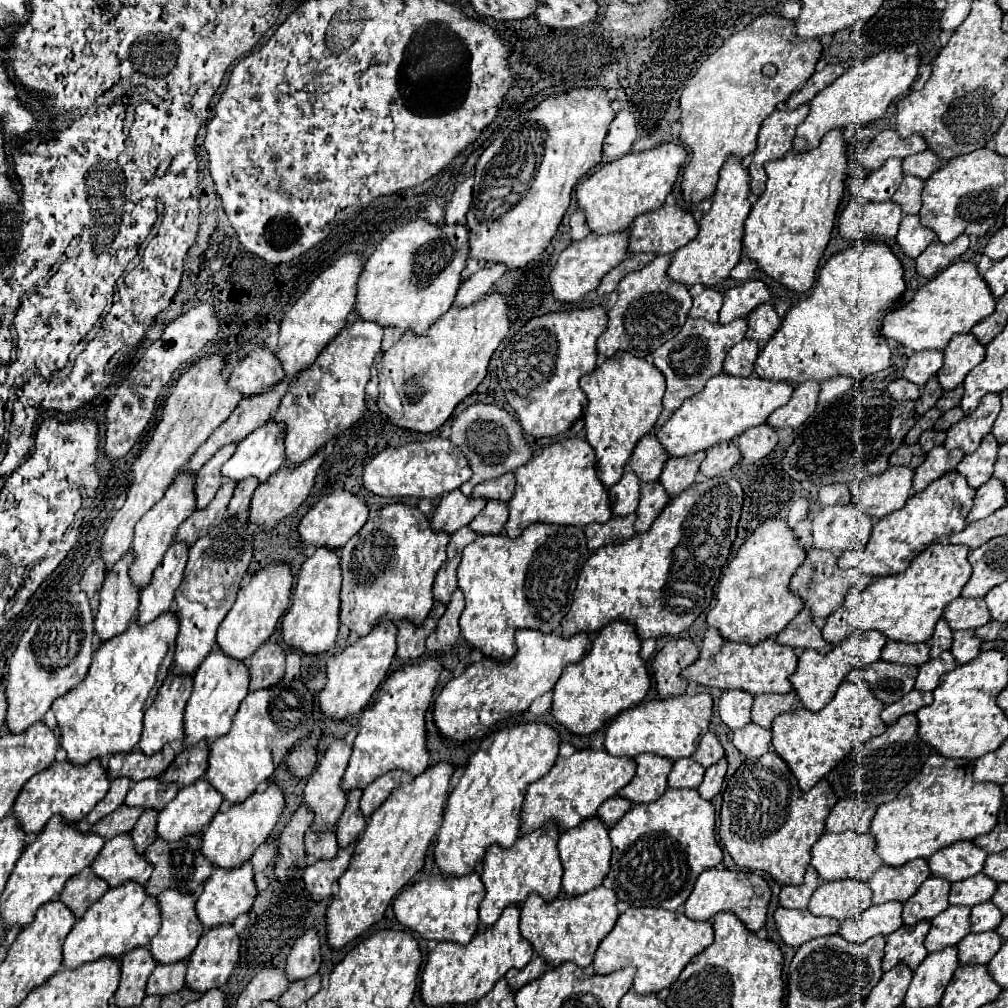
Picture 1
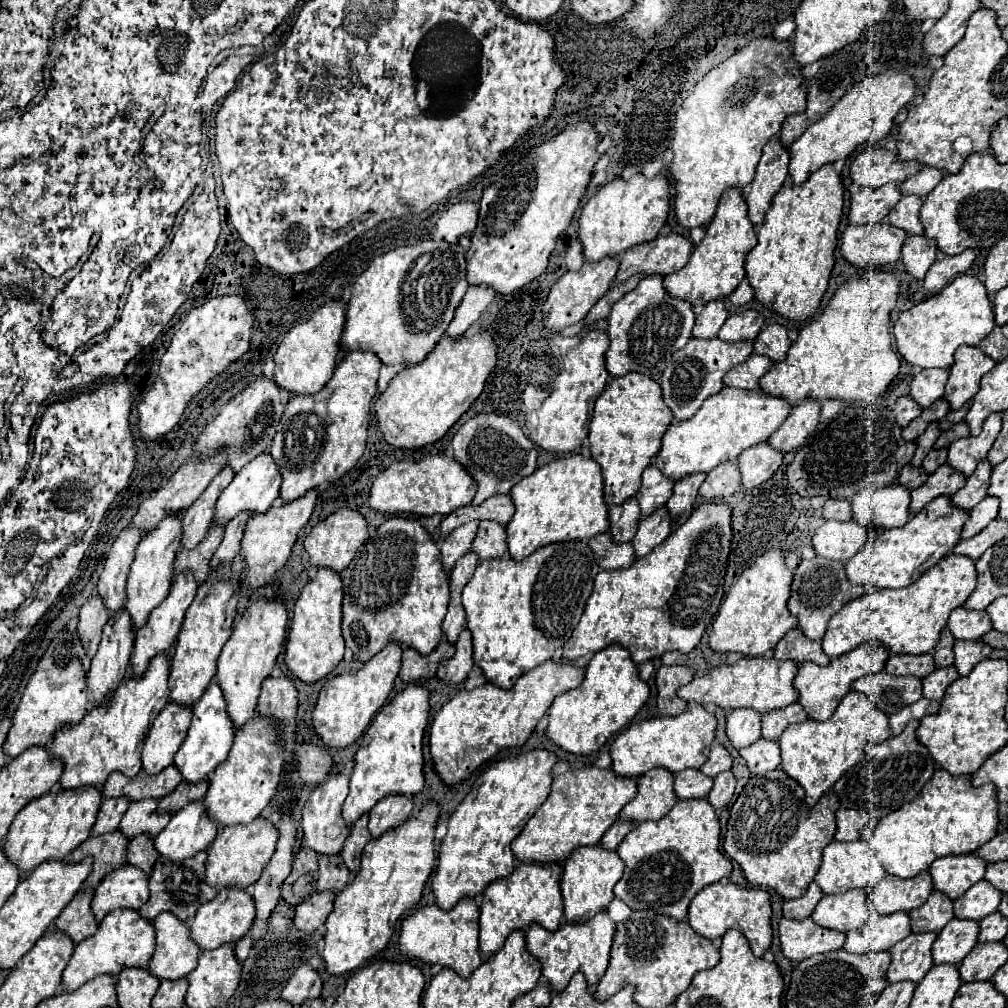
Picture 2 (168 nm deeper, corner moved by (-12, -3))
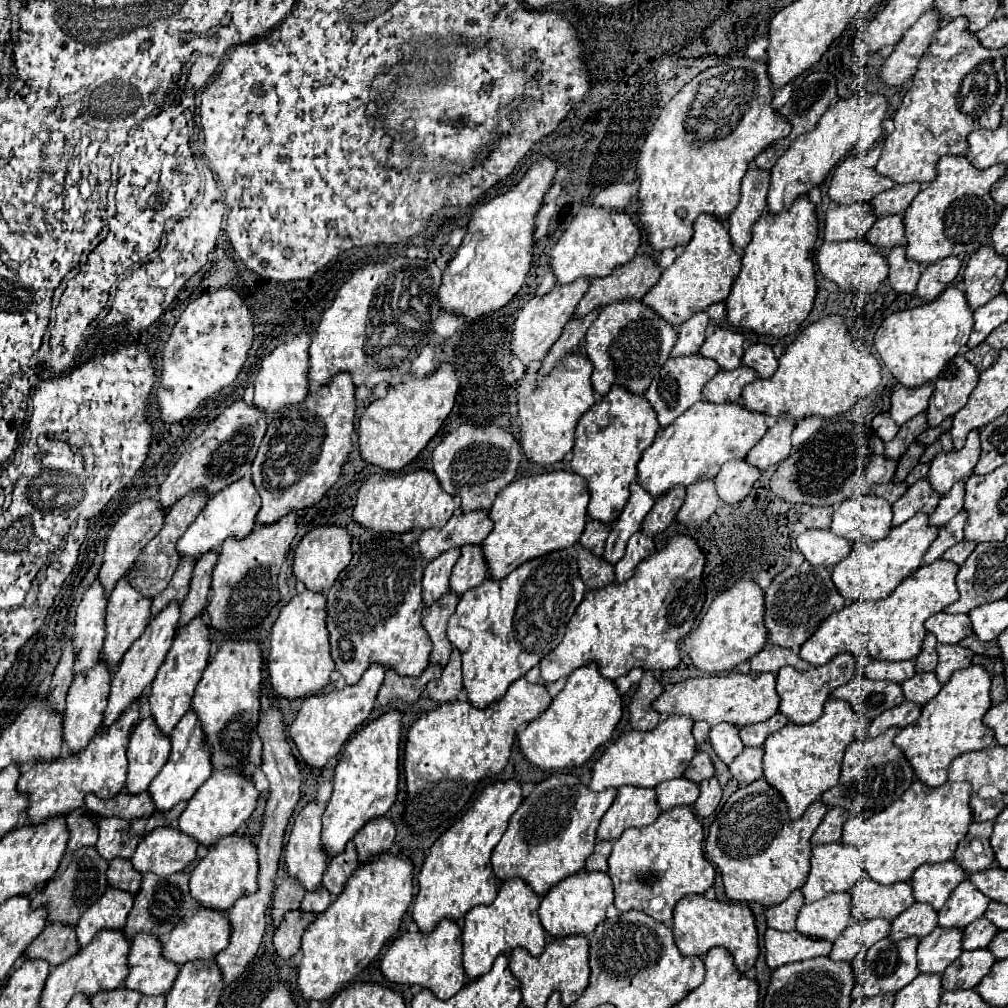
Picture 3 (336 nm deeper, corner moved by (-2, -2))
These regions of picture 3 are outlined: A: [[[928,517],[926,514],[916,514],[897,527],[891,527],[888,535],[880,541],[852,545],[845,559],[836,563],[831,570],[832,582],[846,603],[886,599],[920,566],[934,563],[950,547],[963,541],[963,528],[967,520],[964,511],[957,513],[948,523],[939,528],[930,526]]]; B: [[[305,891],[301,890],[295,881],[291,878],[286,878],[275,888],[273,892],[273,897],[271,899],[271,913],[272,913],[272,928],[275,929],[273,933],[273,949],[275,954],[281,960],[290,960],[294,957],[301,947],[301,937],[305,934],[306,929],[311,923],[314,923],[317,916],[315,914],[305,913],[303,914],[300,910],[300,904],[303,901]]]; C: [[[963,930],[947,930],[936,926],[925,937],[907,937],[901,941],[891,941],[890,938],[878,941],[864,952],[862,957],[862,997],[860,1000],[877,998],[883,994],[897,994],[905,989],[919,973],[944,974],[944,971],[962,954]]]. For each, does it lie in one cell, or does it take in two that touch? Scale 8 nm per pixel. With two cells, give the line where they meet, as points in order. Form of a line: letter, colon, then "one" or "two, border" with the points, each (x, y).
A: two, border (938, 528), (936, 531), (937, 535), (923, 555), (923, 564)
B: two, border (298, 910), (290, 911), (282, 919), (276, 930)
C: two, border (920, 939), (916, 946), (916, 965), (920, 972)

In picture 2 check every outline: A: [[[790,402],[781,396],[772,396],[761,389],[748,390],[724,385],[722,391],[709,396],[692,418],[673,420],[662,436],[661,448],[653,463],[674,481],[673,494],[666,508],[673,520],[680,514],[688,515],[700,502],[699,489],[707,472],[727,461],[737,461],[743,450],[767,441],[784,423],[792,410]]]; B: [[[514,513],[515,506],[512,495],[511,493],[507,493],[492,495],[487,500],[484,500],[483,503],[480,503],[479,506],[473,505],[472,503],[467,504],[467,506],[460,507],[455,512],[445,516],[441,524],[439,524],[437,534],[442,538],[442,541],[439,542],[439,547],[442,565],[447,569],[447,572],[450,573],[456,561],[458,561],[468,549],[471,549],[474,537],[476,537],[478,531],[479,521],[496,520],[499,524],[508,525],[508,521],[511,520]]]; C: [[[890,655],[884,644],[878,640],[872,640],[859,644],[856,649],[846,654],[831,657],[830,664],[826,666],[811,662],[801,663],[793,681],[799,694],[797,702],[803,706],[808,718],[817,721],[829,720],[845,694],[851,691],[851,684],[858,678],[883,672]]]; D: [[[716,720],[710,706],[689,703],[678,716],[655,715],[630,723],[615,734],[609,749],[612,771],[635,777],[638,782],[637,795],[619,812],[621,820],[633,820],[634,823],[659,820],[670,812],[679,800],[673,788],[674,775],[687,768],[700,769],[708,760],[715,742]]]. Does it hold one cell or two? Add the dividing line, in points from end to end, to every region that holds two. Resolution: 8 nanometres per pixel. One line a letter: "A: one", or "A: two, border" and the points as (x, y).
A: two, border (706, 473), (704, 471), (696, 471), (674, 481)
B: two, border (479, 520), (472, 519), (457, 525), (442, 538)
C: one
D: two, border (674, 773), (665, 767), (656, 766), (646, 771), (637, 779)

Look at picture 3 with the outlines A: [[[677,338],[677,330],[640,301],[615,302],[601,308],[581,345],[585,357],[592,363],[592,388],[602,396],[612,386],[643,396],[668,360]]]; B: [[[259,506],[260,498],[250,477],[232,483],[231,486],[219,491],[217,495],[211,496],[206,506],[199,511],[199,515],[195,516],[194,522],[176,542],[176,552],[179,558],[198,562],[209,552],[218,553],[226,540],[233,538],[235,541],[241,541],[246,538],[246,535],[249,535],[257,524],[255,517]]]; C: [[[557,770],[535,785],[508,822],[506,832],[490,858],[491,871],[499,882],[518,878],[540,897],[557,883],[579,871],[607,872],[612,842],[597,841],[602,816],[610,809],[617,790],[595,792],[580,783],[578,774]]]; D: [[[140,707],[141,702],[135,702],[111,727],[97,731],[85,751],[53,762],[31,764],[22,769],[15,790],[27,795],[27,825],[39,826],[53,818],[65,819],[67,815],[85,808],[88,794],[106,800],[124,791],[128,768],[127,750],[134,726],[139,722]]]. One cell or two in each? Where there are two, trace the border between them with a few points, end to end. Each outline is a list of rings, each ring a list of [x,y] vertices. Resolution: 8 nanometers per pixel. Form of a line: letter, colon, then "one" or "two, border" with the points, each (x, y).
A: one
B: one
C: two, border (597, 841), (594, 844), (593, 850), (586, 858), (583, 869)
D: one

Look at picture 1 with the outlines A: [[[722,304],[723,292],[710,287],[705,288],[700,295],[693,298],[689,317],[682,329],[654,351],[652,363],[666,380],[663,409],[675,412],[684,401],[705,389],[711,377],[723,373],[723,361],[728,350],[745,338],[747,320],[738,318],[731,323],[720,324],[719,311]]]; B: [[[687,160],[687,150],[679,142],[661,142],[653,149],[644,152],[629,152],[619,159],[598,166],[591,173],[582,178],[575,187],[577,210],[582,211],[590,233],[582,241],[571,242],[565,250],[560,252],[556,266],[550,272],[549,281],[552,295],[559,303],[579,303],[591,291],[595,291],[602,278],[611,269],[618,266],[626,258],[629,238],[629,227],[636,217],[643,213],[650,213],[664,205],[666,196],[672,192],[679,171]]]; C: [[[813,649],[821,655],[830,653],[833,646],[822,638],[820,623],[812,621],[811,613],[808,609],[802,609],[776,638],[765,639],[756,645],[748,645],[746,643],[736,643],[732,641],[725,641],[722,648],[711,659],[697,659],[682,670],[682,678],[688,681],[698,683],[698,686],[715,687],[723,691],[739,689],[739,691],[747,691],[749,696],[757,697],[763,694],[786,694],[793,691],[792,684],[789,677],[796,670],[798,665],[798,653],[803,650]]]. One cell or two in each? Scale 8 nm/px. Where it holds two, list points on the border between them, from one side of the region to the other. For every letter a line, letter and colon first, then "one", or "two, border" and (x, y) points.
A: two, border (689, 316), (704, 318), (718, 322)
B: two, border (628, 230), (624, 229), (606, 234), (590, 232)
C: two, border (774, 639), (780, 644), (789, 646), (798, 652)

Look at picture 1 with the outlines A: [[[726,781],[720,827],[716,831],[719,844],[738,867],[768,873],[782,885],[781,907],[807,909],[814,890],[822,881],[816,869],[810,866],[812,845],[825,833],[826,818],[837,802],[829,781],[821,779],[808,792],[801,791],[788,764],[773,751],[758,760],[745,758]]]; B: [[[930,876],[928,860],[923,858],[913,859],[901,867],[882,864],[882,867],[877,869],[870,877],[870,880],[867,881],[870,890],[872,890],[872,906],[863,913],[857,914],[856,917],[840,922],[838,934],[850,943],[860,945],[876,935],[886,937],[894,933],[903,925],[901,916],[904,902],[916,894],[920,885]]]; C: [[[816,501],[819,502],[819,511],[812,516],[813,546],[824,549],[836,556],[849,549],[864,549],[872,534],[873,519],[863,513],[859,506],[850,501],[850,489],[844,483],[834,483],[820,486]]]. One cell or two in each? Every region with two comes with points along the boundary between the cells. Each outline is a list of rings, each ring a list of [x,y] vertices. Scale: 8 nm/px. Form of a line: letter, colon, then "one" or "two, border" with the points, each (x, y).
A: two, border (809, 866), (805, 869), (802, 881), (799, 884), (784, 884), (782, 886)
B: two, border (872, 904), (880, 904), (887, 901), (899, 901), (902, 904)
C: two, border (850, 502), (835, 504), (820, 507)

